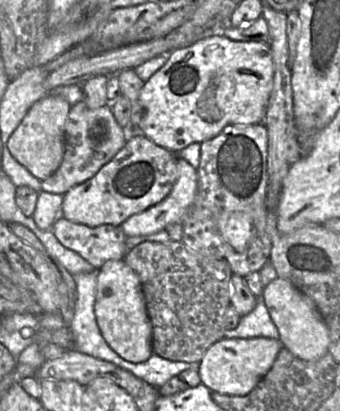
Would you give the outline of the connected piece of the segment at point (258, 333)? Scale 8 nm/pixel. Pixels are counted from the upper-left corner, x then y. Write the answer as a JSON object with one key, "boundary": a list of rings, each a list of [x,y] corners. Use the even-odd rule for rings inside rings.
{"boundary":[[[257,297],[257,306],[239,324],[224,335],[224,338],[256,338],[279,339],[279,332],[273,323],[264,300]]]}

